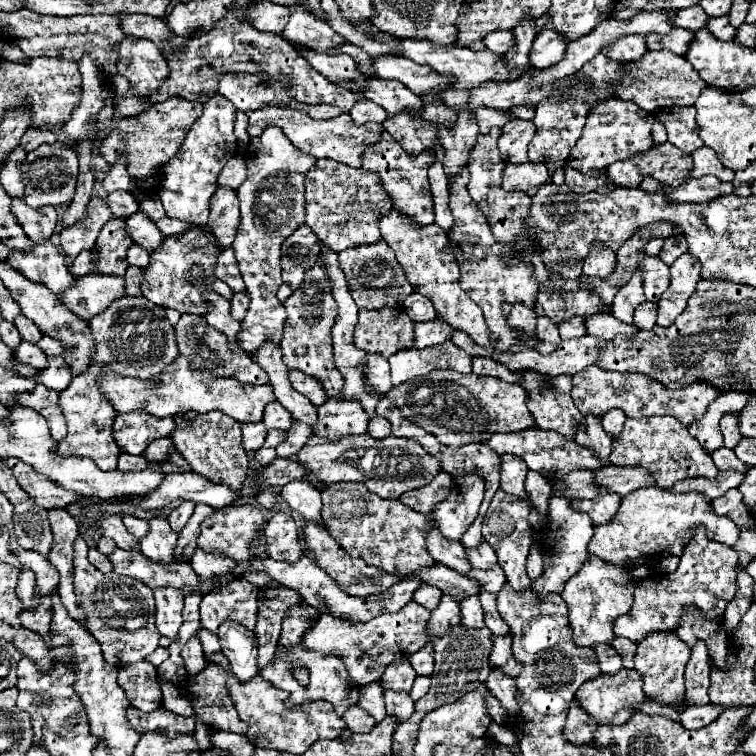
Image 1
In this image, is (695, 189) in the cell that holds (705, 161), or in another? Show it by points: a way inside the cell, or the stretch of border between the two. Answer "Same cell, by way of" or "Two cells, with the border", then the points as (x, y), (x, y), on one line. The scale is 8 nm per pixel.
Two cells, with the border (691, 177), (703, 178), (704, 176), (712, 175), (718, 178), (718, 180), (721, 180), (722, 182), (733, 182)

